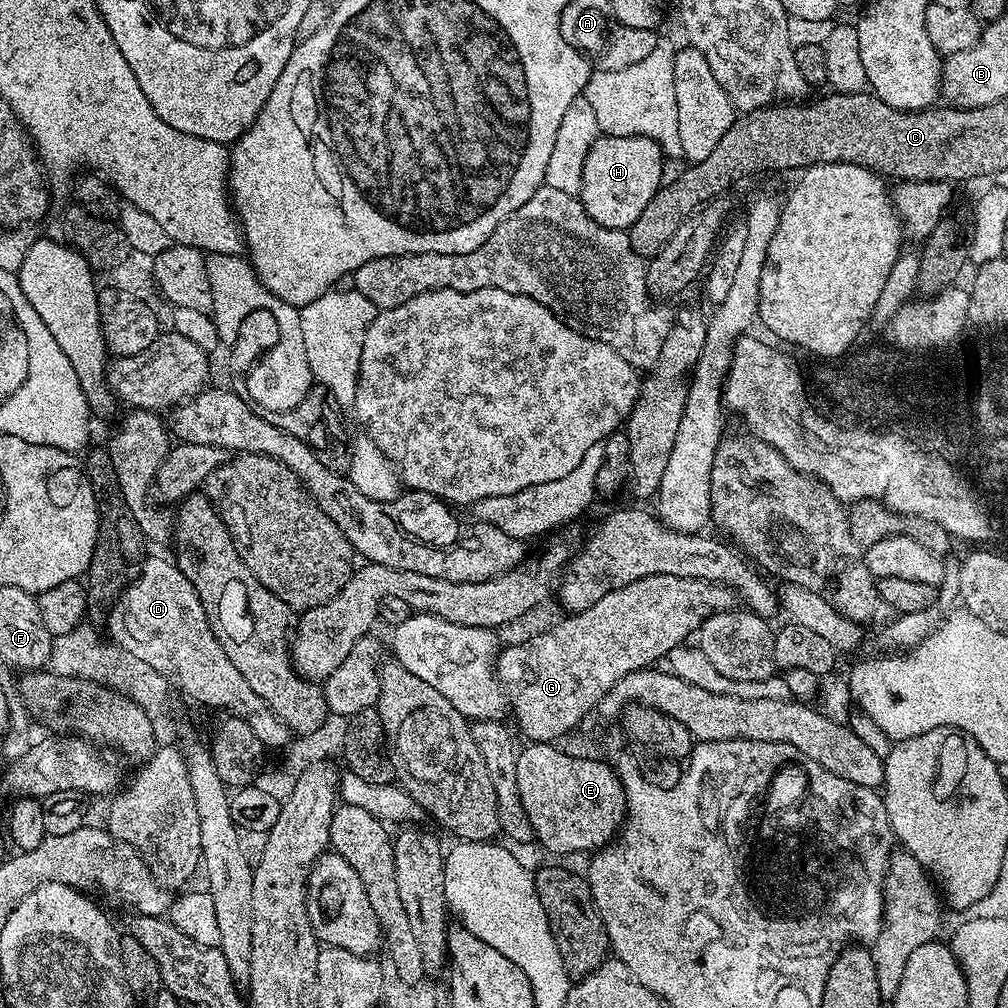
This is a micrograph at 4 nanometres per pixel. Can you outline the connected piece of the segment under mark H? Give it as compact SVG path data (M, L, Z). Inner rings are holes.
M601 134L594 146L590 146L590 154L586 154L586 162L582 166L579 197L586 214L607 228L631 228L634 222L638 222L638 214L646 210L650 198L654 198L660 189L665 161L664 151L650 138Z

